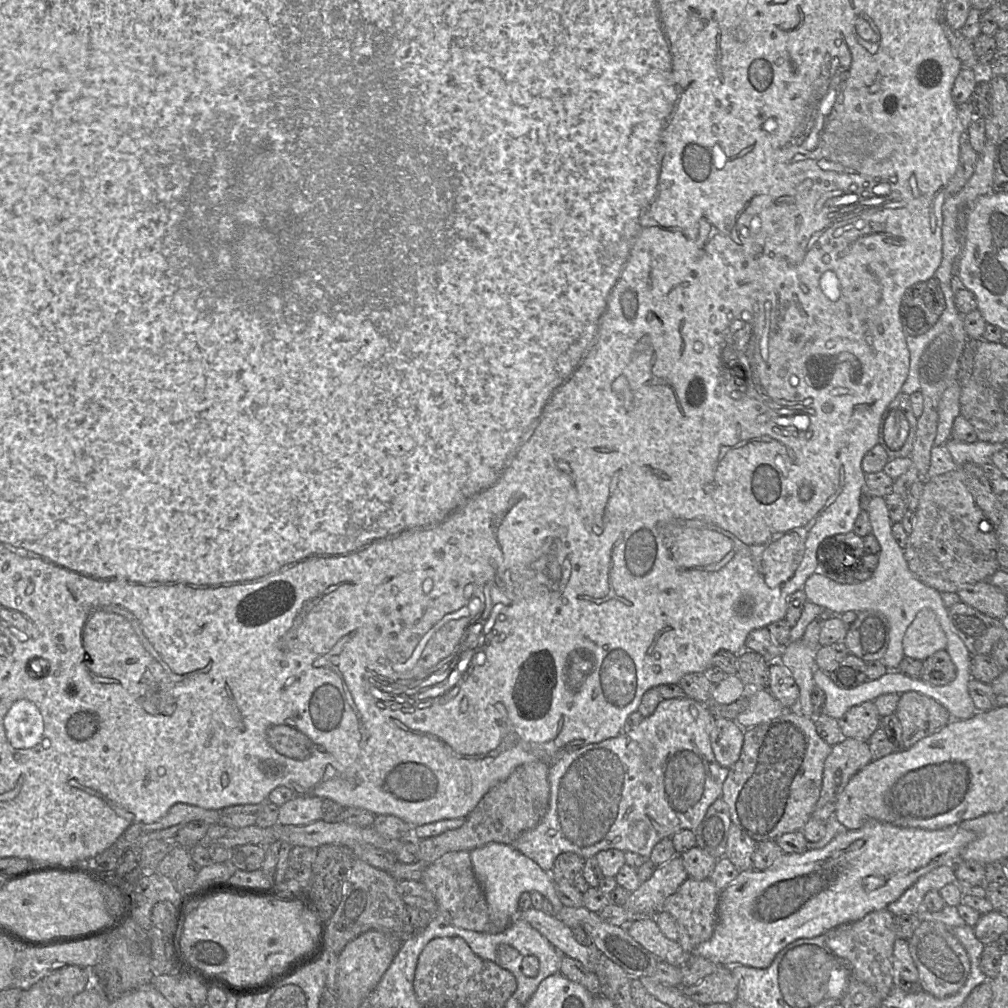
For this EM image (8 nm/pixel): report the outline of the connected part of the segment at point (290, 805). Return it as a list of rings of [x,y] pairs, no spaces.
[[[295,796],[279,806],[278,824],[306,825],[322,818],[322,801],[319,797]]]

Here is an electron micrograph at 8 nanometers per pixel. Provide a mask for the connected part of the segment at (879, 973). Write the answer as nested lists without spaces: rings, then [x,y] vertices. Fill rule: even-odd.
[[[885,908],[823,933],[828,947],[846,960],[851,965],[856,979],[870,986],[881,1000],[886,998],[894,987],[893,948],[897,936],[893,930],[893,918],[894,915]]]

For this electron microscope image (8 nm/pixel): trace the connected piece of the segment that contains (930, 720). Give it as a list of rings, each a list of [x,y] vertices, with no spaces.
[[[915,691],[900,694],[894,714],[901,724],[901,747],[904,749],[937,732],[952,719],[941,703]]]

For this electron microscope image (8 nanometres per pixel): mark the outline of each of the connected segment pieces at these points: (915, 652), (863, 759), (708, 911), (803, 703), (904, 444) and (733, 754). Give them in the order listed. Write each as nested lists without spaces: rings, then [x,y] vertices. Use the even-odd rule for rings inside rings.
[[[930,608],[921,609],[904,634],[904,655],[924,661],[946,646],[947,637],[936,613]]]
[[[843,738],[832,746],[824,762],[821,792],[811,818],[826,822],[832,817],[838,798],[849,780],[871,761],[867,741]]]
[[[688,877],[664,902],[661,911],[670,913],[675,919],[679,932],[678,942],[686,952],[693,953],[697,945],[712,937],[718,918],[720,893],[721,890],[709,878],[695,880]]]
[[[801,639],[782,646],[778,659],[790,672],[799,688],[797,713],[809,718],[814,718],[811,691],[815,686],[813,673],[816,668],[816,650],[808,647]]]
[[[900,392],[885,410],[879,429],[879,444],[892,458],[911,455],[917,431],[909,395]]]
[[[716,719],[710,733],[710,743],[716,761],[725,768],[732,767],[738,760],[743,740],[744,728],[728,719]]]

